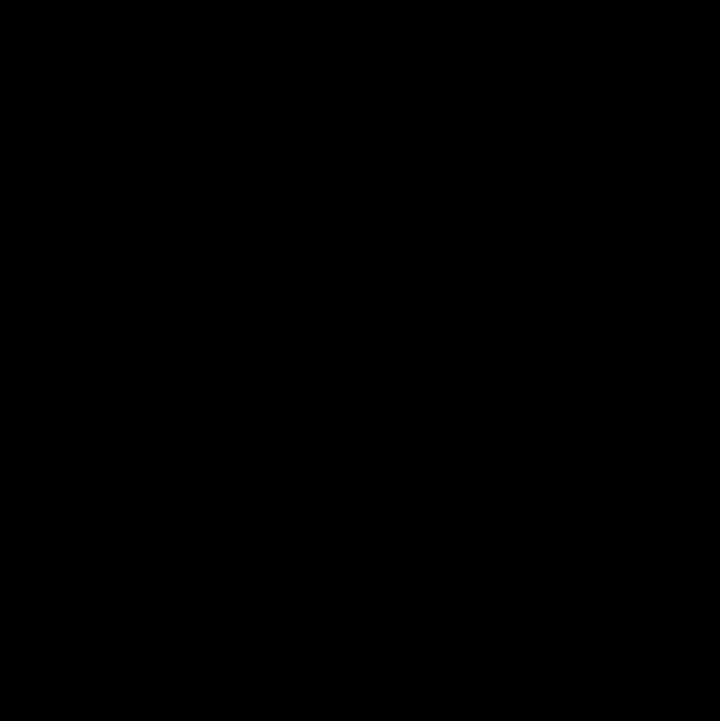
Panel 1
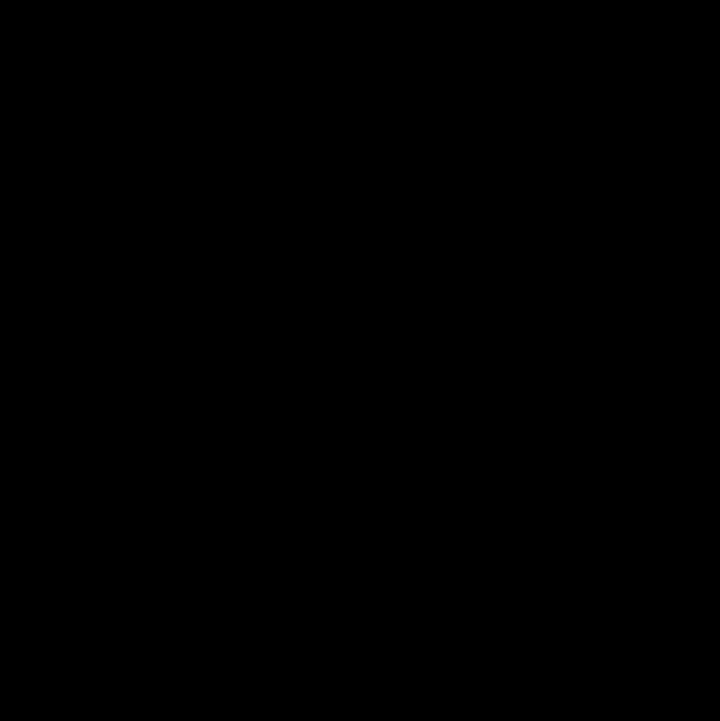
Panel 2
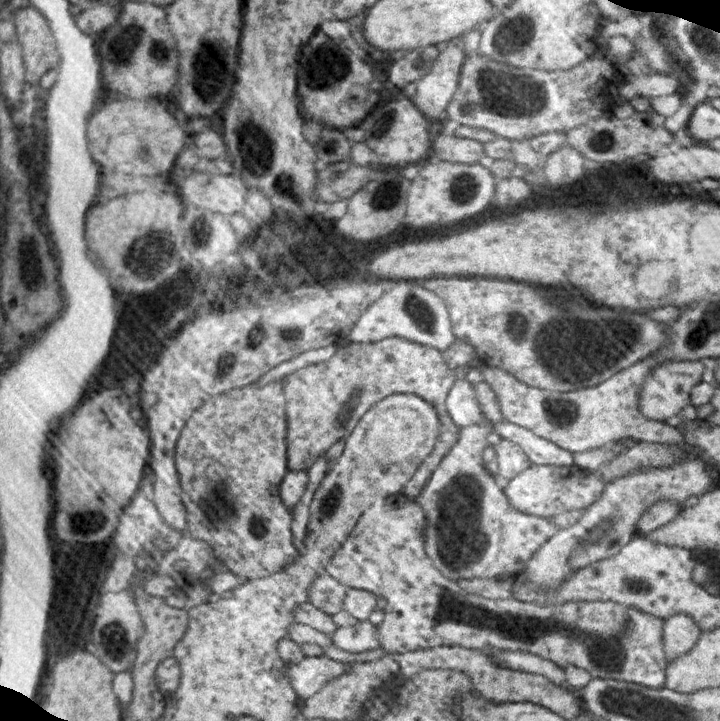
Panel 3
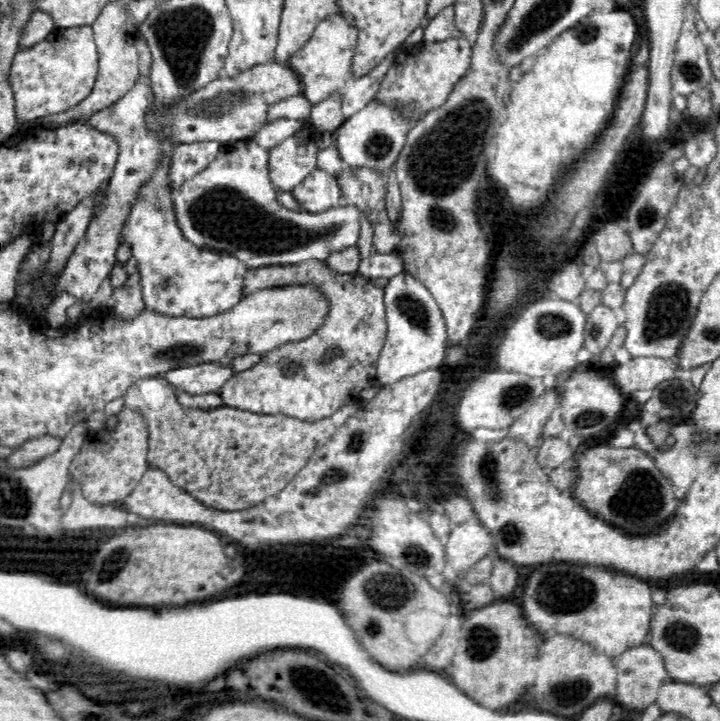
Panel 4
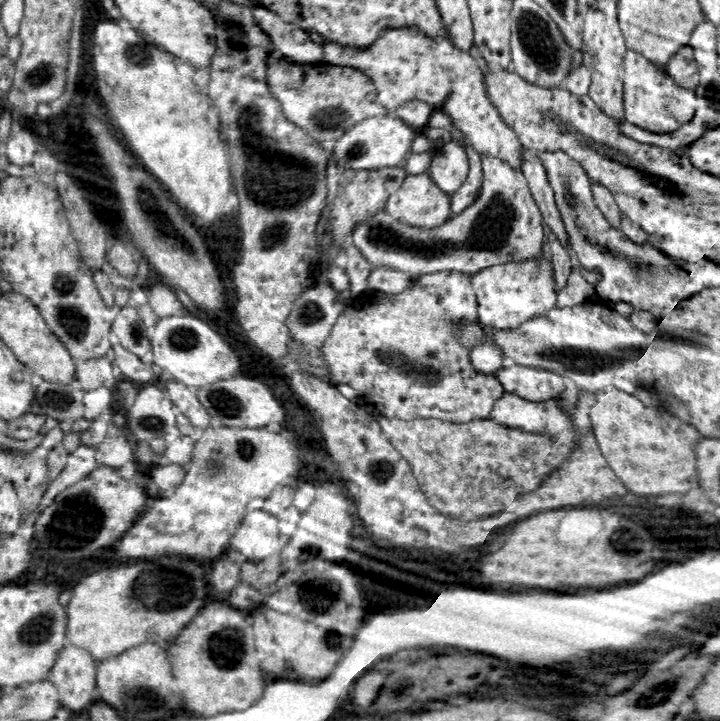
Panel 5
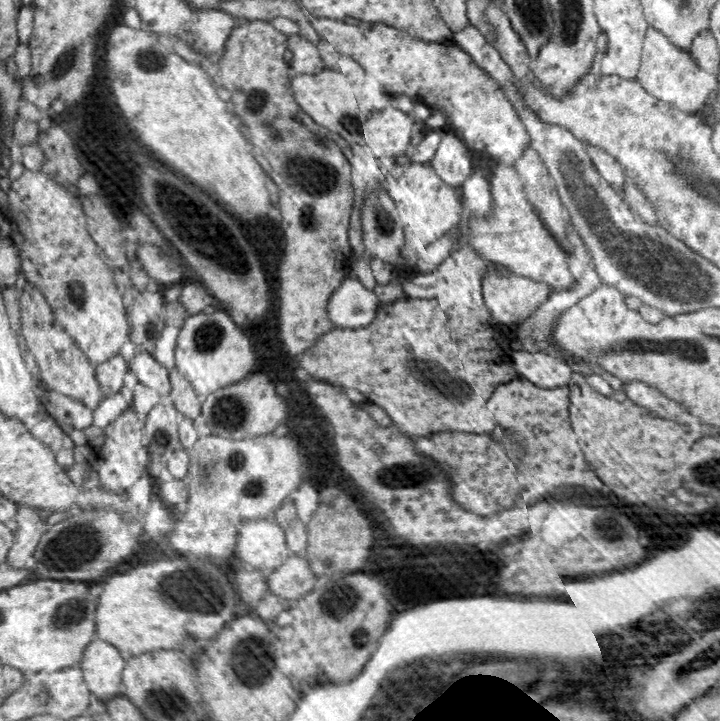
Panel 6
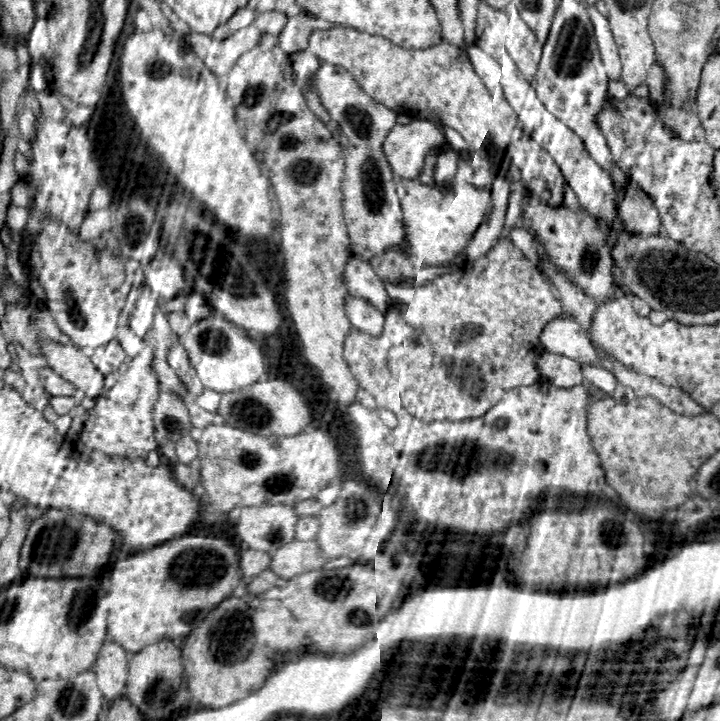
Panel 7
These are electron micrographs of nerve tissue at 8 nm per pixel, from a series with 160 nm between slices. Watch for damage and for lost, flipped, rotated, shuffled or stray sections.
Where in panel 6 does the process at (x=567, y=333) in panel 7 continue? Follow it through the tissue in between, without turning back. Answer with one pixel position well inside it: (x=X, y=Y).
(x=644, y=262)

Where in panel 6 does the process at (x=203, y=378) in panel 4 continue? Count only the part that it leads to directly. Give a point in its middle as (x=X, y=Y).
(x=546, y=371)

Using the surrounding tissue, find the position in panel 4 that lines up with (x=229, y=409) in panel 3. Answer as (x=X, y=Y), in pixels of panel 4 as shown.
(x=270, y=472)

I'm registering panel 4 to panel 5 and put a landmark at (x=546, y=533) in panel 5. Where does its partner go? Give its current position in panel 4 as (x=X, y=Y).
(x=183, y=542)

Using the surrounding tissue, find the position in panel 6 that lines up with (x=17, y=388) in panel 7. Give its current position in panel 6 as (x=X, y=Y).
(x=28, y=408)

